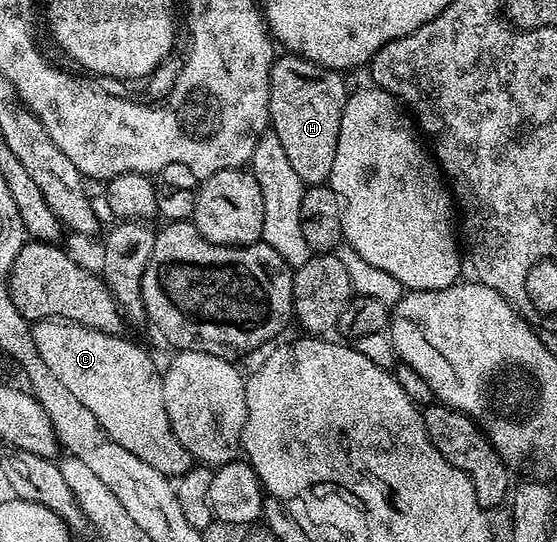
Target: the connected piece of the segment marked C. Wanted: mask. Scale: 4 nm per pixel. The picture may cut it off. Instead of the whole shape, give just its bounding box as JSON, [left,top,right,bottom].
[32,319,193,477]

